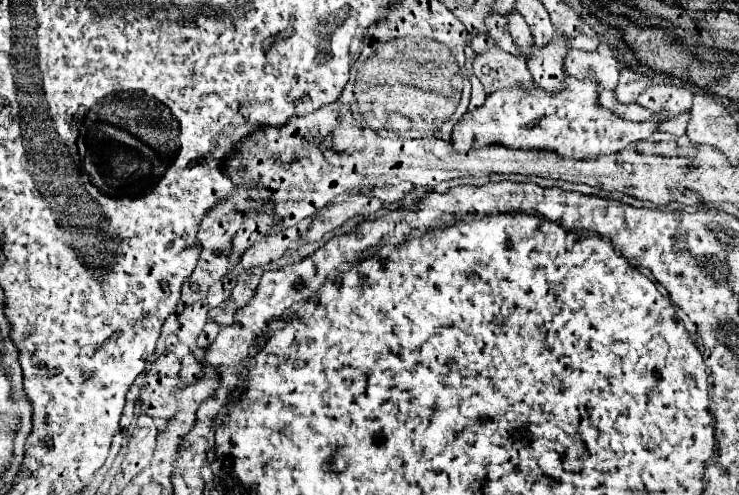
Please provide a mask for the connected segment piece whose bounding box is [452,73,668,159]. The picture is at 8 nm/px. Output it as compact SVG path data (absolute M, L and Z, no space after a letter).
M564 73L564 81L566 87L560 89L558 93L546 93L542 89L538 89L538 85L534 85L534 89L524 89L522 85L510 87L510 89L500 89L494 91L492 95L488 95L486 103L482 107L478 107L472 113L466 113L460 123L454 127L452 131L452 141L454 150L462 153L488 143L502 143L506 147L522 147L522 149L550 149L556 151L558 155L564 157L574 157L574 159L586 159L592 155L608 155L608 153L616 153L624 147L628 147L634 141L640 139L648 139L654 131L658 131L660 123L668 119L666 111L656 113L654 117L650 117L648 121L636 123L636 121L626 121L620 115L616 115L610 109L604 109L598 103L598 79L594 73L588 73L584 79L576 79L568 73Z

